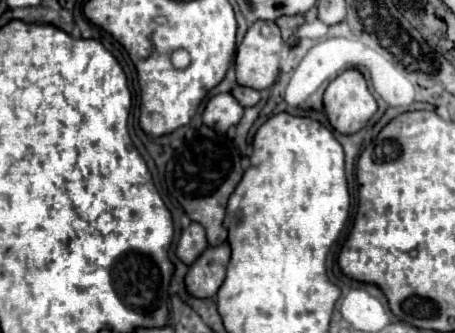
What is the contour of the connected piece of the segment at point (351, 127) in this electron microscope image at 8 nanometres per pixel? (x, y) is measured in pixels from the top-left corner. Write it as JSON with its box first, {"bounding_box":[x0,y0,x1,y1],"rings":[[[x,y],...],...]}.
{"bounding_box":[324,70,376,134],"rings":[[[346,70],[328,84],[324,112],[340,134],[354,134],[368,124],[376,112],[376,100],[358,70]]]}

